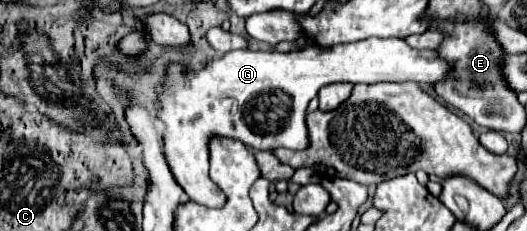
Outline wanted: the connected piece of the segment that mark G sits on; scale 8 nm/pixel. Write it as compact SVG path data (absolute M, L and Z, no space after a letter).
M369 37L357 43L321 47L311 45L301 51L229 51L221 59L207 63L195 75L183 73L181 65L171 65L165 89L159 97L159 119L167 129L163 151L177 183L191 201L221 209L225 193L209 177L207 141L213 135L233 137L251 149L273 151L277 147L305 149L309 145L305 113L313 97L327 83L381 83L417 81L435 83L445 79L449 63L435 51L411 49L403 39Z

